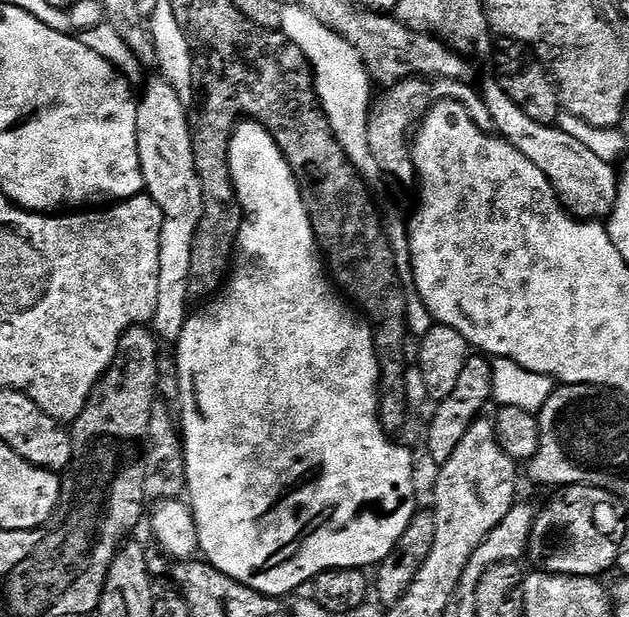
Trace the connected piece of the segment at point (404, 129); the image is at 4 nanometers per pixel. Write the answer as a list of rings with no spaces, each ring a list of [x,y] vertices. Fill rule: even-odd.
[[[406,77],[394,82],[390,87],[393,88],[382,99],[380,96],[372,104],[369,112],[367,141],[371,141],[371,157],[375,157],[375,162],[379,164],[382,176],[388,177],[390,180],[393,178],[397,183],[410,182],[412,184],[414,182],[411,136],[434,103],[438,101],[463,103],[465,108],[469,110],[469,116],[473,118],[475,125],[479,125],[479,129],[487,132],[494,130],[491,112],[487,109],[484,95],[476,86],[468,87],[465,81],[437,77],[429,82],[421,77]],[[429,83],[433,83],[433,87]]]

